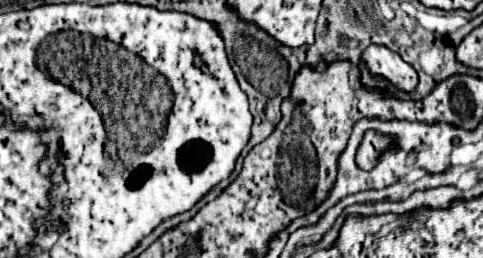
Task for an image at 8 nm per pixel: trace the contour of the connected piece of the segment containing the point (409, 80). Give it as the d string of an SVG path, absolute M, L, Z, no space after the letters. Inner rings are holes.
M370 45L362 53L362 61L366 63L372 77L382 77L390 81L396 89L412 93L418 85L418 75L412 65L402 61L402 57L388 47Z

